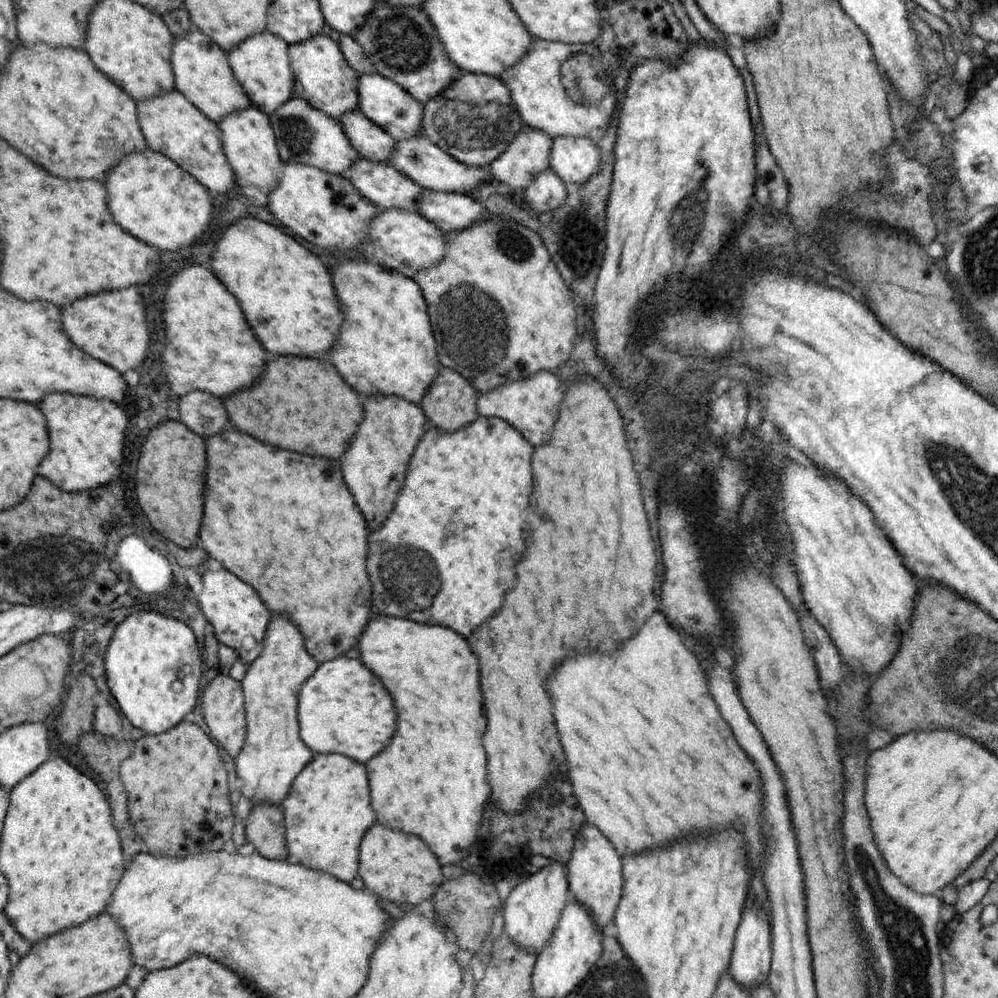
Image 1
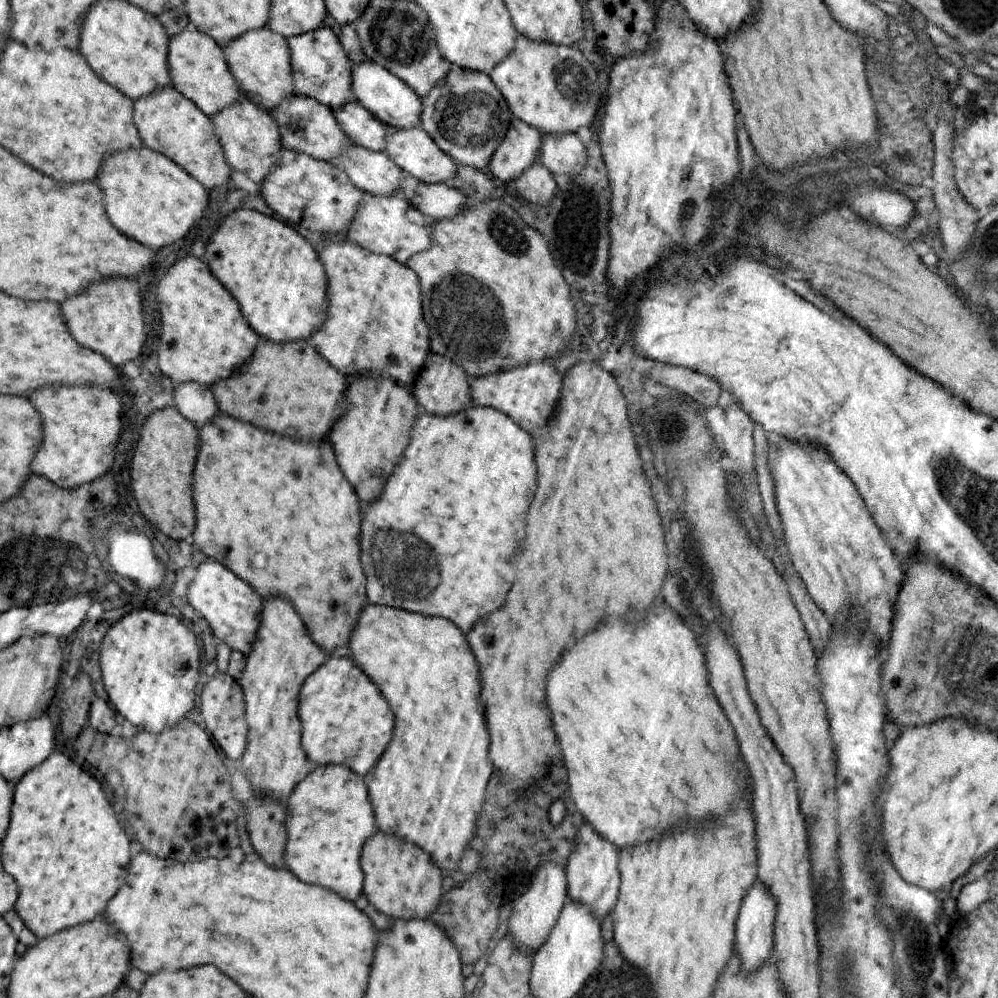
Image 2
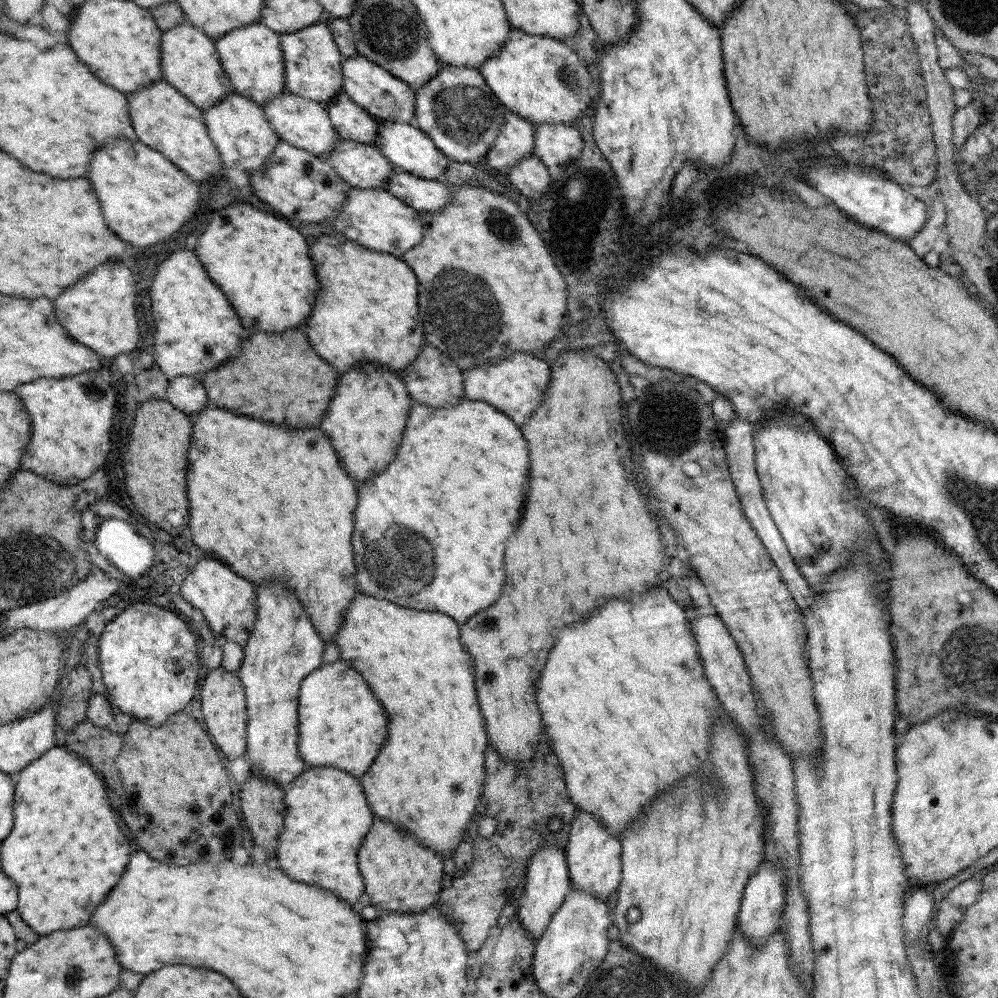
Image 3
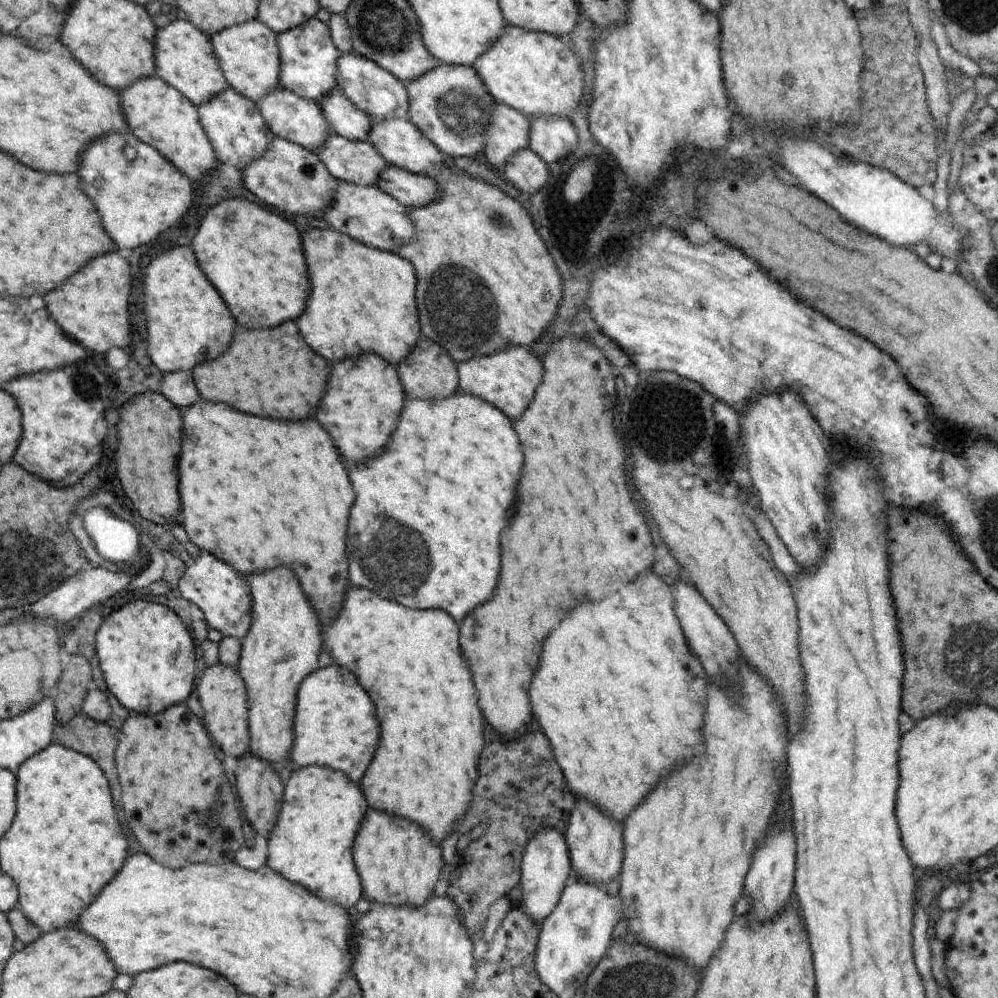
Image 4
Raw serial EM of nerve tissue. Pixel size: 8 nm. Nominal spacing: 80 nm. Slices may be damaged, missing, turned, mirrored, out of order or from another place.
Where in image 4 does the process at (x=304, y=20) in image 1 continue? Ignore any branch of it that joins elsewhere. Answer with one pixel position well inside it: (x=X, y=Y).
(x=288, y=1)

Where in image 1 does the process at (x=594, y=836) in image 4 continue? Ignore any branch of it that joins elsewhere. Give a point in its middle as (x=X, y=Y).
(x=595, y=877)

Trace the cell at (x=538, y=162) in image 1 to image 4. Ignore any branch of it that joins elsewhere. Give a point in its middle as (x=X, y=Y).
(x=508, y=133)

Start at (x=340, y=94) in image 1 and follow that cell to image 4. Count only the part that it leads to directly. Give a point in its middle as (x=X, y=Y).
(x=309, y=61)

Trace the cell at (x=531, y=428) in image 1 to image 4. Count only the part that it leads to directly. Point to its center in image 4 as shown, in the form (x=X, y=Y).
(x=508, y=380)

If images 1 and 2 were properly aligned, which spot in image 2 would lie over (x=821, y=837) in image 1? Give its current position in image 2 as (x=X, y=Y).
(x=824, y=838)

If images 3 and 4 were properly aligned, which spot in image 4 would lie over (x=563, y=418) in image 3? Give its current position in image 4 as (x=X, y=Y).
(x=563, y=418)

